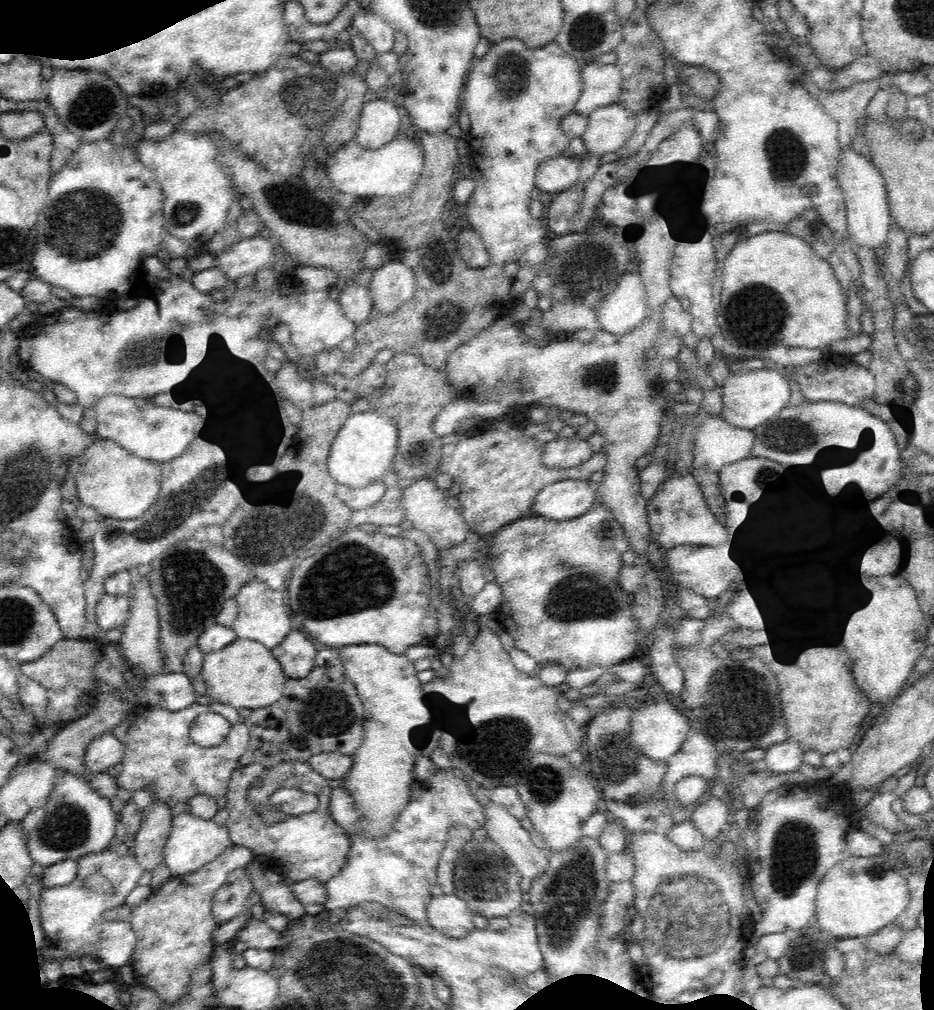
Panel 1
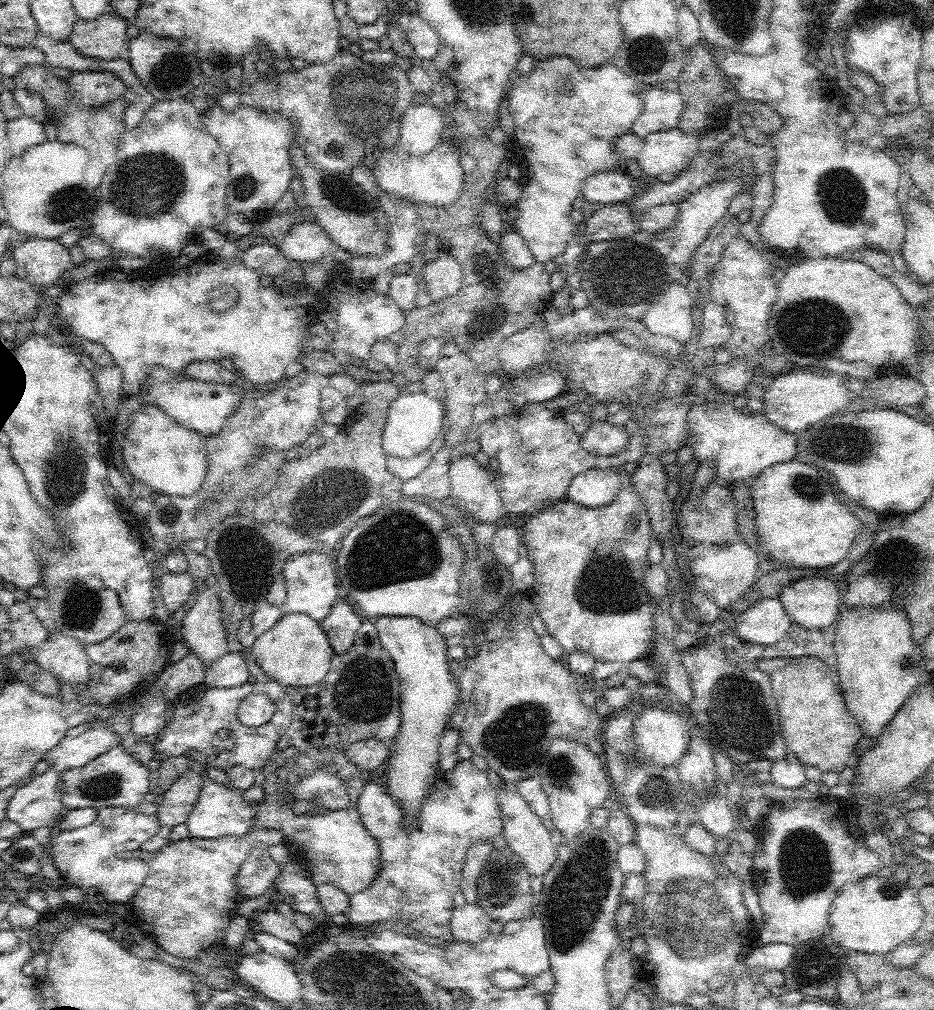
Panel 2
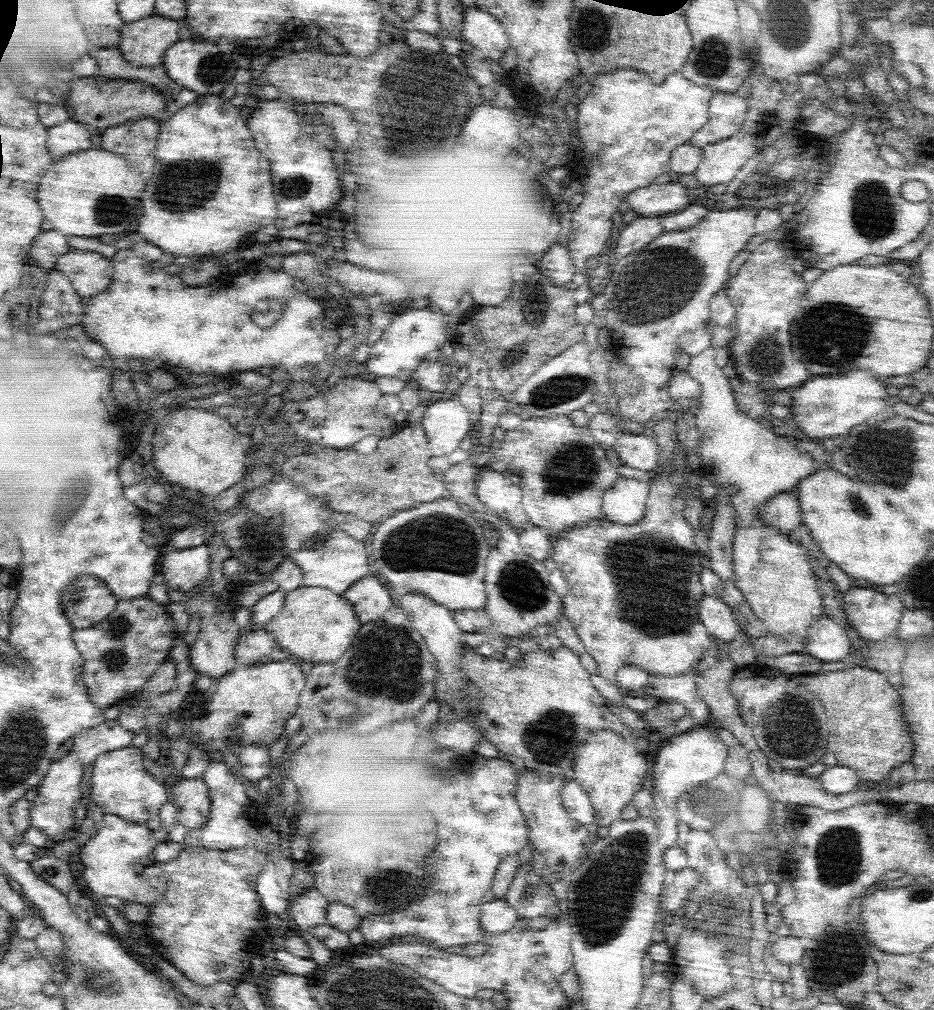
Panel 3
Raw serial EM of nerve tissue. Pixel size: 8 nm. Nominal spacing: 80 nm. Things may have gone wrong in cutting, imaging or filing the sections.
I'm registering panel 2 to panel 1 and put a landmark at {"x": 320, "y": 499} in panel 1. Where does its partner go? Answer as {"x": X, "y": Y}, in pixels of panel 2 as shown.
{"x": 368, "y": 471}

